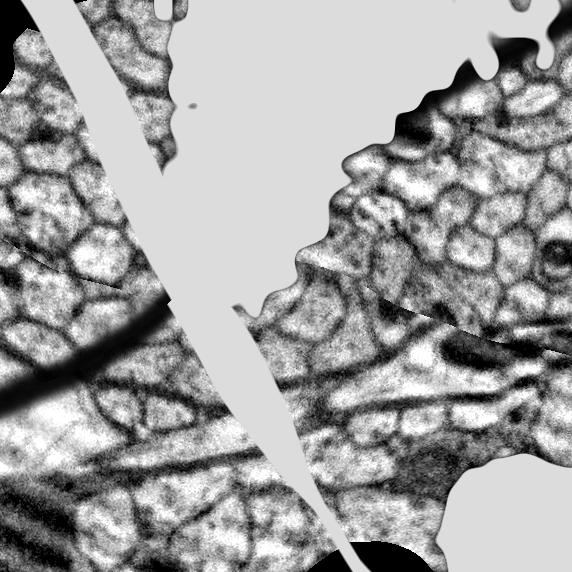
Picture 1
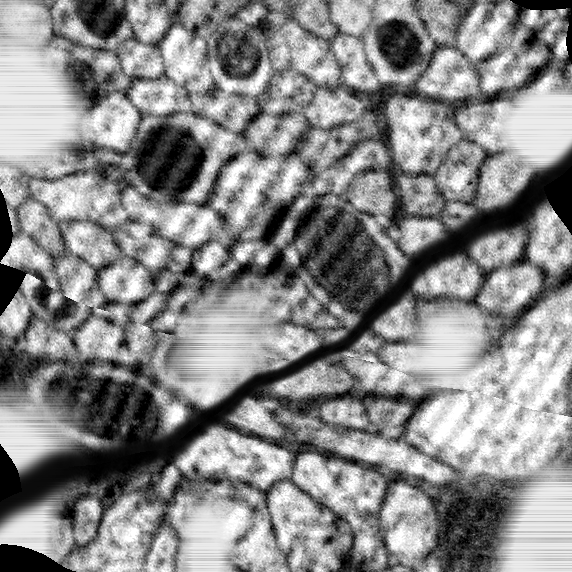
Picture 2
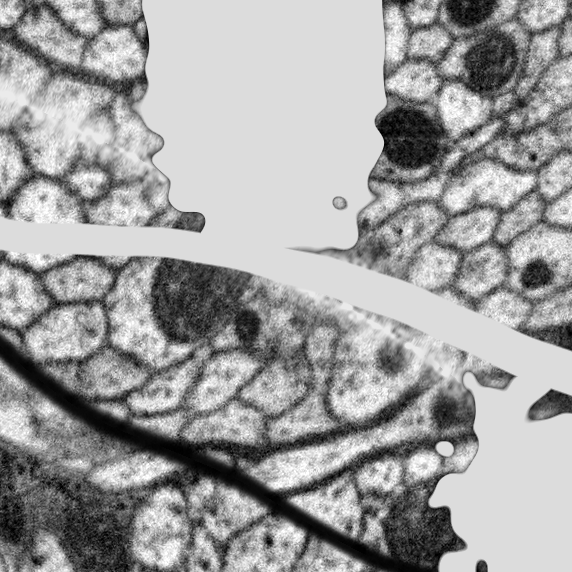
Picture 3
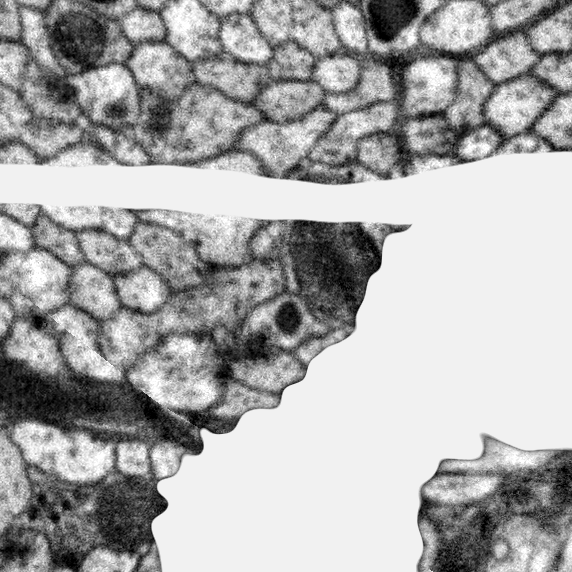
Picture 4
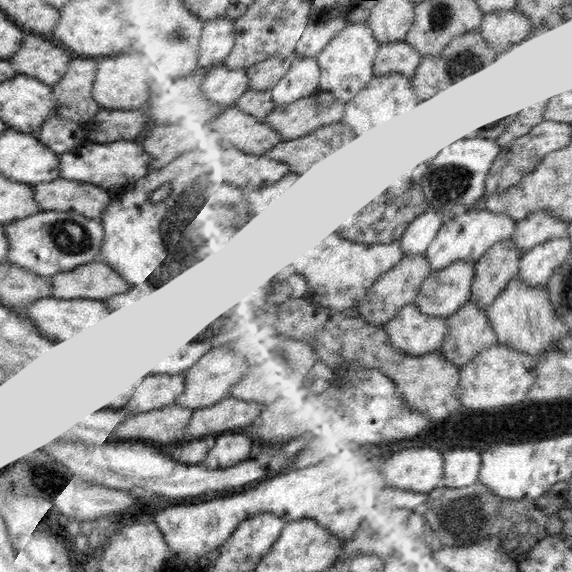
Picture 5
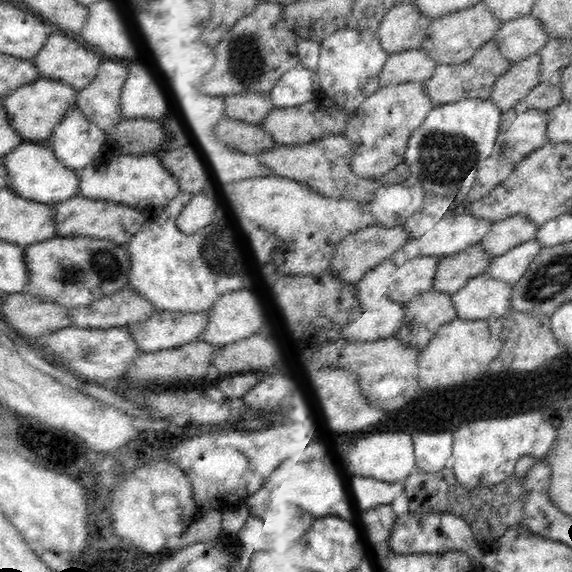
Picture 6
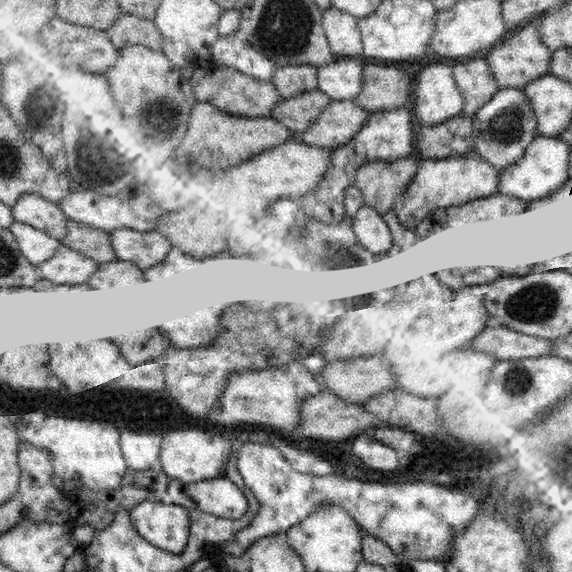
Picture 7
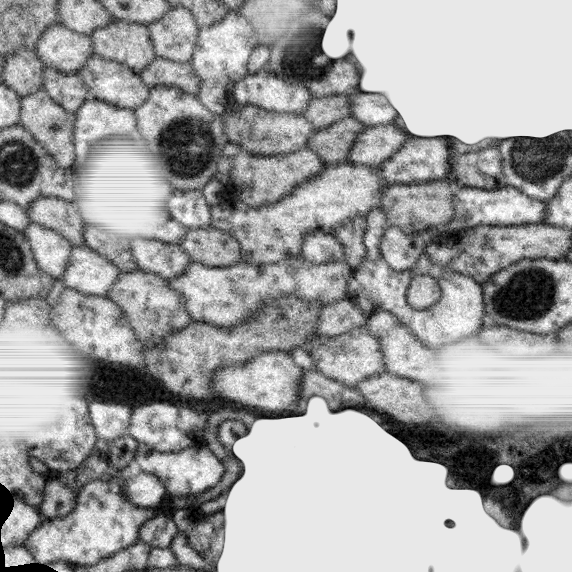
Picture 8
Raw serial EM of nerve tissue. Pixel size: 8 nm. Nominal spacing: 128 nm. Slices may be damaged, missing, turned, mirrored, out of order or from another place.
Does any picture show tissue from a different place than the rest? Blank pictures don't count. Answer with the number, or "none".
none

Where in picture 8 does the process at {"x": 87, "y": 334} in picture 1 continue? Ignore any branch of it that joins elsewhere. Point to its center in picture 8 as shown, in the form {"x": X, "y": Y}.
{"x": 537, "y": 296}

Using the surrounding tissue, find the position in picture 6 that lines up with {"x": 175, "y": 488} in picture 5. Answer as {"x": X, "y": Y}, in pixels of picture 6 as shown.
{"x": 213, "y": 423}

